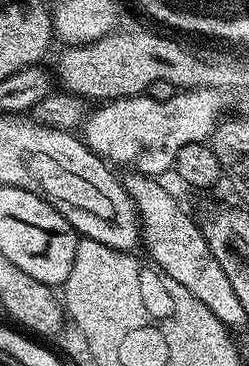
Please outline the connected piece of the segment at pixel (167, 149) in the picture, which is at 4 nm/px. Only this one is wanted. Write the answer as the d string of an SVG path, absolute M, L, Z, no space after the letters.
M198 87L177 90L170 101L154 101L147 93L104 101L97 106L100 107L97 111L87 112L82 124L82 138L95 155L103 156L109 164L160 177L163 171L171 172L175 168L178 149L182 145L203 143L213 134L228 107L224 95L227 94L220 89Z

